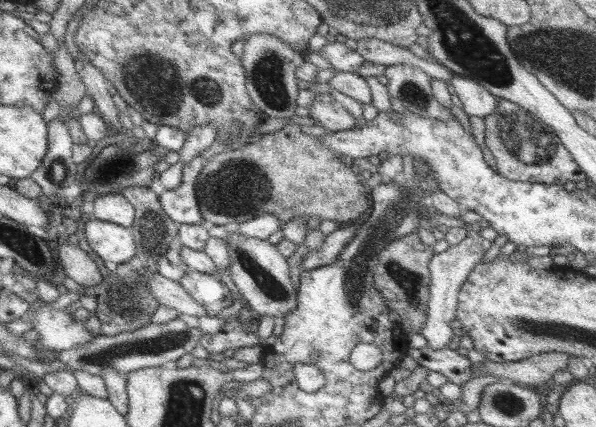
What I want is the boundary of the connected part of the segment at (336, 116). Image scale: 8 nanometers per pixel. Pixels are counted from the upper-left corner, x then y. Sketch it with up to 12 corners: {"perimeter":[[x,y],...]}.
{"perimeter":[[329,93],[307,108],[328,132],[356,129],[357,119]]}

